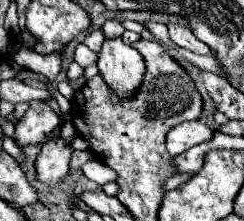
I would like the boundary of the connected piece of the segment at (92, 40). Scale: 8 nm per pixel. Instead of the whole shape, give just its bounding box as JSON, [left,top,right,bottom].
[83,28,105,52]

